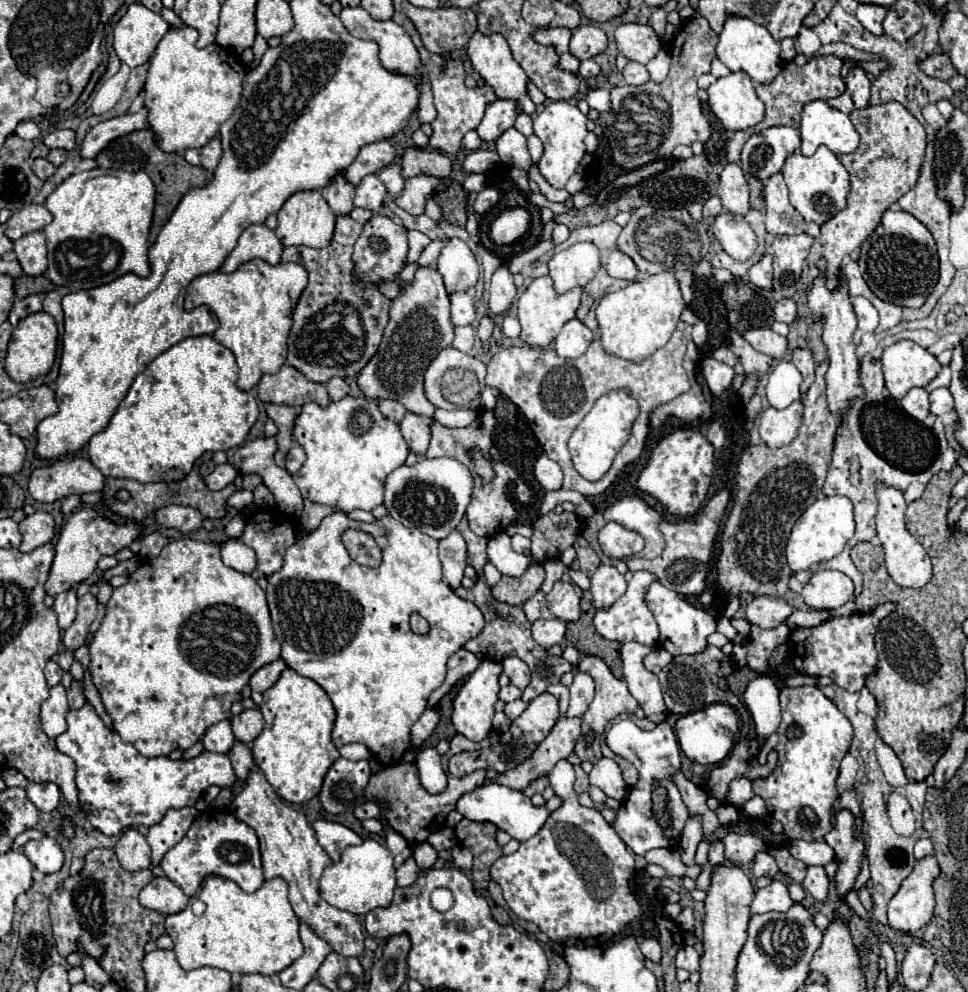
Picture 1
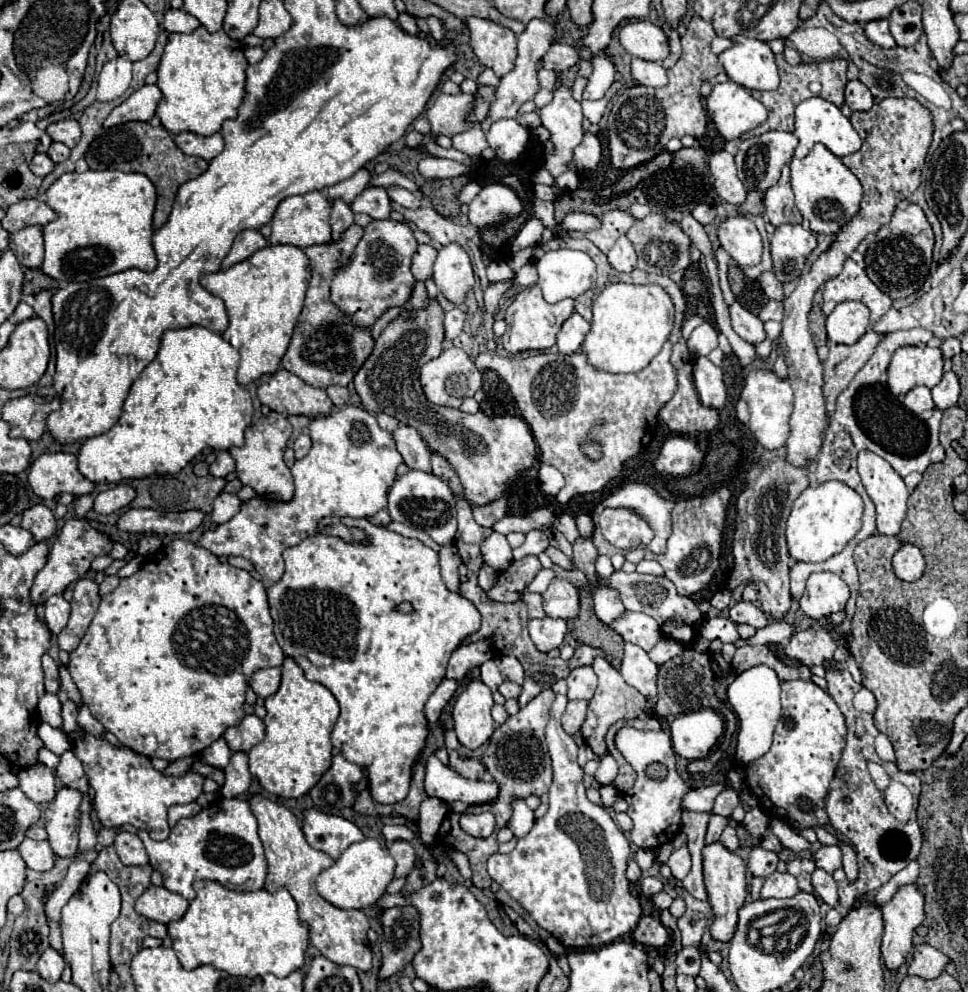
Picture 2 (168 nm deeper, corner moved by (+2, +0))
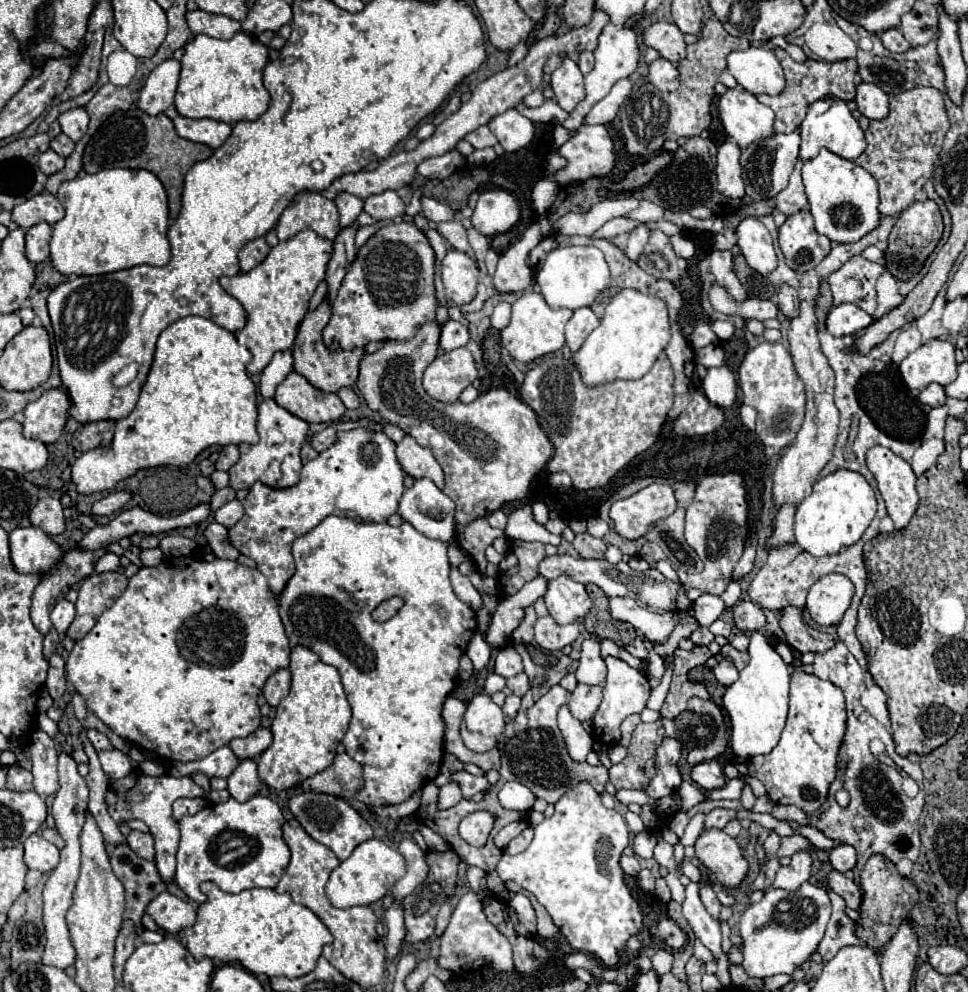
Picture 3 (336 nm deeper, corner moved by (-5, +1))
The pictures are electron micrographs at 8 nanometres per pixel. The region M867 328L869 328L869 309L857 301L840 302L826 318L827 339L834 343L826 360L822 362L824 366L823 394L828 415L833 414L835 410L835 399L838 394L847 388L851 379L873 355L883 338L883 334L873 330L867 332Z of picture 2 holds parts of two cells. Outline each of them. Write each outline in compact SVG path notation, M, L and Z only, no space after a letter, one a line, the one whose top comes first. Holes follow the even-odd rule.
M857 301L840 302L826 318L827 339L836 344L852 345L869 328L869 309Z
M869 330L855 344L836 344L830 348L824 362L823 394L828 415L835 410L835 399L847 388L851 379L873 355L883 334Z

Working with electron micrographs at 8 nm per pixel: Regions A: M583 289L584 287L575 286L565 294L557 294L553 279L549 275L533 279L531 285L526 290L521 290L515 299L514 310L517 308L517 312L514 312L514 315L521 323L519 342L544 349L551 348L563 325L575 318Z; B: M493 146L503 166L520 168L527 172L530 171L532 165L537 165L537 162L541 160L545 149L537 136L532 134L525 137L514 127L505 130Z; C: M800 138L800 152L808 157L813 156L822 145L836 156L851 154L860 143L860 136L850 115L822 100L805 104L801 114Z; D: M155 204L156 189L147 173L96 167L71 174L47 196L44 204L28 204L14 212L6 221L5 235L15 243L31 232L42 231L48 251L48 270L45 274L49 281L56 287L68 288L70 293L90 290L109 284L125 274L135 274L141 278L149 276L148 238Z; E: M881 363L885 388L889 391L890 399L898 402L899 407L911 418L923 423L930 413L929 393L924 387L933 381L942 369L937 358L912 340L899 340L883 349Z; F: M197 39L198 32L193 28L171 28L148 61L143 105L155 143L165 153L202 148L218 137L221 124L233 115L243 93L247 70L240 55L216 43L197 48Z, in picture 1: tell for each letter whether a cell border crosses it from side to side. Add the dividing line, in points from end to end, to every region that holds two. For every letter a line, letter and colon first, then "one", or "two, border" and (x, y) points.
A: one
B: two, border (526, 137), (526, 149), (531, 158), (530, 160), (534, 164)
C: one
D: two, border (44, 204), (52, 215), (52, 219), (41, 230)
E: two, border (923, 387), (914, 386), (898, 403)
F: one

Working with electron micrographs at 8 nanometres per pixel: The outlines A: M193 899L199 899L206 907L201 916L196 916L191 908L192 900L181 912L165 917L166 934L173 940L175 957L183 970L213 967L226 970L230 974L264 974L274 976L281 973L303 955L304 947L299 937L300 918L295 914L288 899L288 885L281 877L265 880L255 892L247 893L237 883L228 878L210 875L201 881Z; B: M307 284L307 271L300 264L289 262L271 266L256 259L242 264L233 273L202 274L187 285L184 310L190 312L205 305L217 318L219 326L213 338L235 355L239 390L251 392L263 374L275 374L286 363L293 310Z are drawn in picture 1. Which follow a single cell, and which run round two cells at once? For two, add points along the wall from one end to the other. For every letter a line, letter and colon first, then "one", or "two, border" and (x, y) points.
A: one
B: one

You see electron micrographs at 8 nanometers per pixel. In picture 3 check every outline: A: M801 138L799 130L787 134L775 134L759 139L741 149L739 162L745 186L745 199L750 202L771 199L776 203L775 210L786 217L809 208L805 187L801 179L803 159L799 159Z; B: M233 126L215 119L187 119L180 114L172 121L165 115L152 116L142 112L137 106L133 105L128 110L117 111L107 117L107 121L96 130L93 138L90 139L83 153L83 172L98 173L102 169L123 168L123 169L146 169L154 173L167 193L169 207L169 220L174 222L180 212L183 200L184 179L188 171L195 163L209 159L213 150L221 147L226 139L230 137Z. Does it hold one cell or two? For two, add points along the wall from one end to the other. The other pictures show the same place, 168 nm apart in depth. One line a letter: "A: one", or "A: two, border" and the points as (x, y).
A: two, border (798, 157), (793, 164), (787, 184), (772, 197)
B: two, border (173, 121), (173, 127), (180, 136), (193, 142), (207, 144), (213, 149)

